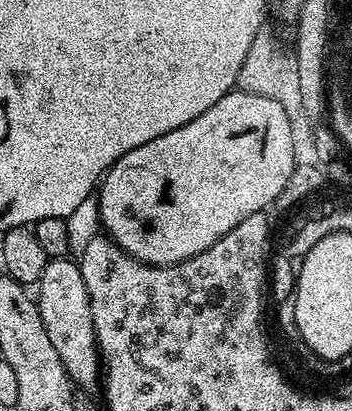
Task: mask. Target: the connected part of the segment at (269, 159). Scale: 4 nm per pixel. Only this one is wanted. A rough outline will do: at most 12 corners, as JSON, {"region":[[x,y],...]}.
{"region":[[230,90],[125,152],[97,187],[106,237],[146,266],[274,207],[297,139]]}

